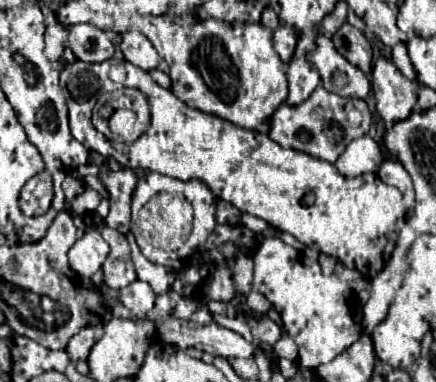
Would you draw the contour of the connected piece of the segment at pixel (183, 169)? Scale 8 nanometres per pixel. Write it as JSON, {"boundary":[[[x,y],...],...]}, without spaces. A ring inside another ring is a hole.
{"boundary":[[[76,60],[72,64],[54,62],[54,66],[60,72],[60,82],[66,84],[64,90],[70,90],[70,92],[66,92],[66,100],[68,100],[72,136],[78,142],[82,142],[86,148],[90,148],[102,156],[114,158],[122,168],[158,172],[158,174],[172,176],[178,180],[198,178],[208,184],[208,188],[212,190],[212,194],[216,198],[222,198],[224,202],[232,204],[238,212],[258,216],[264,222],[268,222],[272,228],[288,232],[300,244],[314,248],[322,254],[330,254],[358,270],[366,270],[366,274],[370,274],[370,276],[376,272],[376,268],[384,260],[384,256],[388,256],[392,252],[394,238],[398,234],[398,228],[400,228],[402,216],[404,216],[402,194],[396,188],[384,184],[376,174],[364,174],[364,180],[360,176],[346,178],[330,162],[316,160],[306,152],[282,148],[264,132],[238,128],[214,114],[206,114],[196,108],[190,108],[182,100],[178,100],[170,90],[158,86],[150,78],[148,72],[144,72],[132,64],[130,64],[130,78],[128,78],[128,70],[126,70],[126,78],[124,78],[124,74],[120,74],[120,62],[116,62],[116,60],[108,60],[102,64],[84,64],[80,60]],[[114,86],[134,86],[136,90],[142,90],[142,94],[146,96],[146,100],[150,104],[150,126],[146,126],[146,130],[132,144],[106,138],[90,122],[92,114],[96,112],[94,102],[96,102],[98,90],[112,90]],[[310,192],[314,194],[314,202],[306,204],[304,198]],[[380,236],[386,238],[382,244],[378,242]]]}

